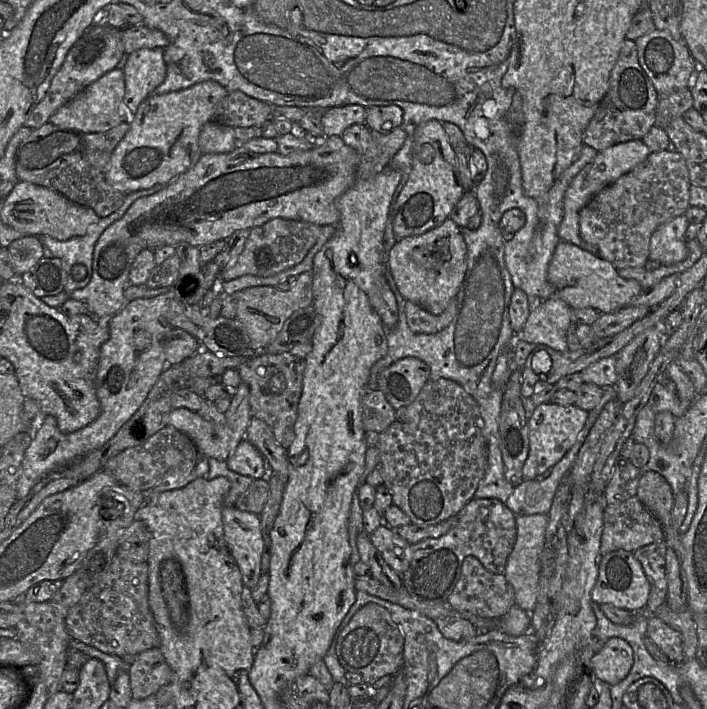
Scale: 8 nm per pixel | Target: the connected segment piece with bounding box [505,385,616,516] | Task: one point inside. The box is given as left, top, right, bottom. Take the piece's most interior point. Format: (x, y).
(530, 497)

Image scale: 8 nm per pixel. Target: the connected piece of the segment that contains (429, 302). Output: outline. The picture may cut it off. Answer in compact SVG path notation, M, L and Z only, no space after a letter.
M450 218L440 226L421 235L397 240L388 252L388 263L398 291L404 299L411 301L433 315L442 313L451 299L458 294L467 269L467 246L461 228Z

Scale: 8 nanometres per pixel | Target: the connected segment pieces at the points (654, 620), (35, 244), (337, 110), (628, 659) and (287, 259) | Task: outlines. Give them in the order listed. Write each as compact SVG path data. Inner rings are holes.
M656 615L649 616L647 636L667 655L672 664L680 664L685 661L680 633L667 625Z
M33 235L14 240L8 250L17 277L32 269L44 257L44 245Z
M345 105L324 110L321 116L323 136L341 136L351 125L364 124L366 108L360 105Z
M613 637L605 641L599 653L591 658L593 676L609 686L626 678L634 661L631 646L623 639Z
M273 218L261 226L250 229L244 249L236 260L220 271L220 280L232 280L243 275L269 277L300 263L316 244L322 226L283 218Z

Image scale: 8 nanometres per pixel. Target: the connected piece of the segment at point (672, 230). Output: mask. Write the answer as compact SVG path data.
M685 215L678 216L661 224L651 236L649 259L658 261L662 266L671 266L684 261L689 254L687 240L685 238L689 224Z

